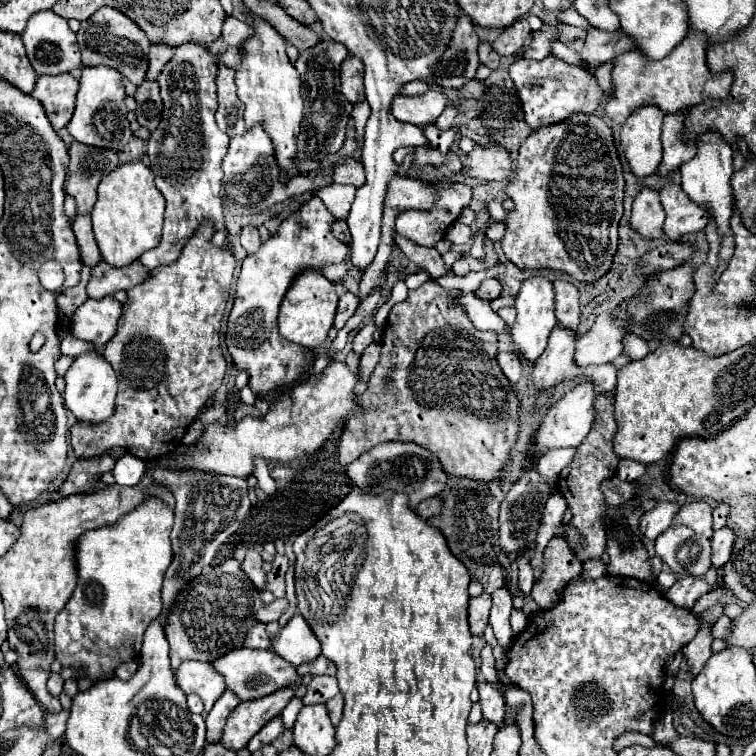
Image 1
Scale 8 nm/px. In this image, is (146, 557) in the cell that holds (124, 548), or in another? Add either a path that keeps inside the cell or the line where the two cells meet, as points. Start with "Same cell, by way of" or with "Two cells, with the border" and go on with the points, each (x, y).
Same cell, by way of (142, 551)

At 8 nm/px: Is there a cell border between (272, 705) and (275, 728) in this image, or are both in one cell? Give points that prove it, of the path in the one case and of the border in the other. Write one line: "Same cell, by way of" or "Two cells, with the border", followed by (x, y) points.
Two cells, with the border (247, 747), (251, 738), (267, 722), (281, 715)

